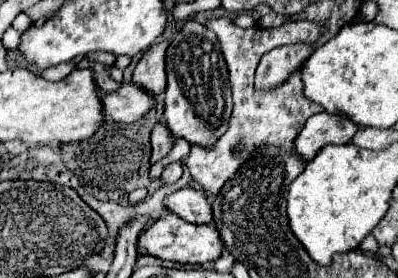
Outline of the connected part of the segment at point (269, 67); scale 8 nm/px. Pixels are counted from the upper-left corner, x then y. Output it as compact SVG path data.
M284 45L284 47L276 47L272 51L268 51L262 59L260 65L256 69L256 87L258 89L272 89L276 85L280 85L282 81L288 79L288 75L298 69L304 59L308 59L308 55L314 49L308 45Z

